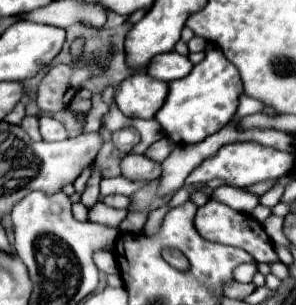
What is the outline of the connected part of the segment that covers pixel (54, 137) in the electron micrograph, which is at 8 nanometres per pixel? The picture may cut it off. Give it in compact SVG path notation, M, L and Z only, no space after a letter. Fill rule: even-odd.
M40 115L40 135L44 141L64 141L66 139L66 129L60 121L56 121L54 117L48 115Z

